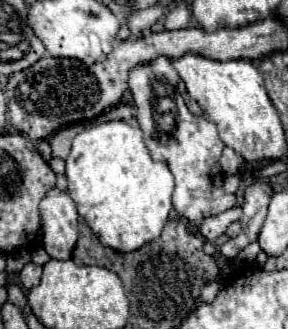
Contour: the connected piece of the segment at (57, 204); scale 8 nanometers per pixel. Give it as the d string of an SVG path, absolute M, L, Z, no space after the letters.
M51 188L39 206L43 246L57 260L69 260L77 242L79 214L69 192Z

